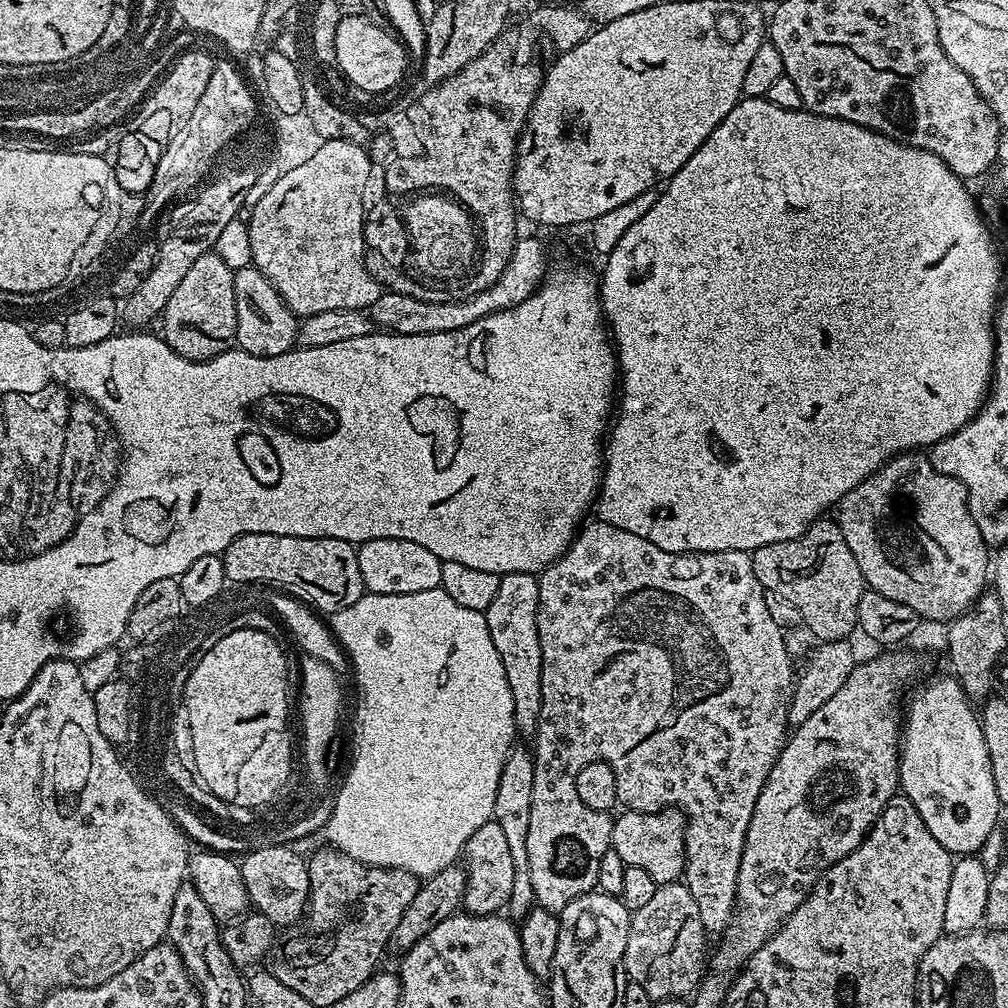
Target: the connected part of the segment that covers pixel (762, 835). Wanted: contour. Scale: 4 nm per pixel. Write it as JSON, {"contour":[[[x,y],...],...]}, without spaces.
{"contour":[[[896,650],[893,652],[896,652],[893,656],[881,654],[868,664],[856,664],[846,682],[839,687],[838,692],[828,702],[819,706],[818,710],[802,726],[798,726],[789,735],[784,748],[780,752],[780,757],[777,758],[762,790],[756,796],[756,806],[748,827],[742,862],[738,866],[736,910],[732,913],[732,923],[728,925],[727,931],[719,939],[721,942],[716,948],[716,953],[713,956],[711,953],[711,971],[713,968],[716,972],[739,973],[744,965],[748,963],[748,959],[781,928],[784,920],[790,918],[790,914],[794,914],[794,910],[798,910],[798,906],[802,906],[802,902],[808,896],[808,889],[818,882],[821,874],[826,870],[830,870],[830,866],[834,866],[834,862],[846,858],[846,854],[850,854],[868,837],[869,830],[876,825],[876,819],[884,813],[884,808],[891,802],[892,797],[897,795],[900,788],[900,743],[902,741],[902,708],[901,710],[899,708],[900,688],[906,687],[915,678],[915,659],[917,657],[908,650]]]}

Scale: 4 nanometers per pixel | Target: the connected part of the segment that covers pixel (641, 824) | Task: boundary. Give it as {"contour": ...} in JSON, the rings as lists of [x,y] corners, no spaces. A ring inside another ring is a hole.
{"contour":[[[628,810],[611,821],[611,848],[628,866],[639,866],[646,870],[656,885],[674,884],[684,874],[684,825],[686,817],[679,810],[646,812]]]}

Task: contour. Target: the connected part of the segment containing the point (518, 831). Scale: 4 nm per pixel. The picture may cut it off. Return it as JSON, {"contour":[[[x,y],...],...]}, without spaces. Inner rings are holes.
{"contour":[[[521,746],[513,747],[512,753],[506,758],[506,766],[502,766],[502,778],[498,778],[498,794],[494,794],[494,810],[492,819],[506,834],[506,847],[514,857],[514,886],[510,889],[510,898],[506,912],[513,921],[523,922],[528,912],[536,904],[534,886],[528,869],[526,854],[526,834],[530,830],[530,802],[534,798],[534,756]]]}

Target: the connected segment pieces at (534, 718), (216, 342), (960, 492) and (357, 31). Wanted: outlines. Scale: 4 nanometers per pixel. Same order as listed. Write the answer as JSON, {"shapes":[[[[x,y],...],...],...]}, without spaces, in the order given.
{"shapes":[[[[511,572],[500,577],[494,602],[483,612],[490,638],[502,658],[510,694],[514,694],[514,718],[521,733],[535,733],[542,706],[542,642],[538,642],[539,579],[530,572]]],[[[214,250],[202,254],[175,287],[162,313],[164,340],[182,358],[209,360],[237,347],[238,306],[235,271]]],[[[919,451],[902,452],[899,456],[892,457],[878,471],[870,474],[870,478],[866,478],[858,486],[854,486],[854,490],[850,490],[850,494],[843,496],[836,505],[834,519],[836,525],[842,530],[842,538],[846,538],[846,546],[850,546],[850,554],[854,554],[854,559],[858,562],[858,570],[862,570],[865,585],[871,591],[886,594],[886,598],[894,598],[894,602],[902,602],[902,606],[910,606],[910,610],[914,610],[920,615],[921,620],[950,622],[962,615],[986,591],[986,585],[990,580],[990,545],[982,538],[982,530],[978,530],[978,526],[970,514],[966,486],[962,486],[962,482],[958,482],[958,478],[934,470],[927,455],[921,454]]],[[[368,14],[347,16],[338,22],[338,34],[334,34],[334,50],[341,74],[354,86],[373,94],[390,91],[403,78],[406,59],[405,45],[381,24],[375,24]]]]}

